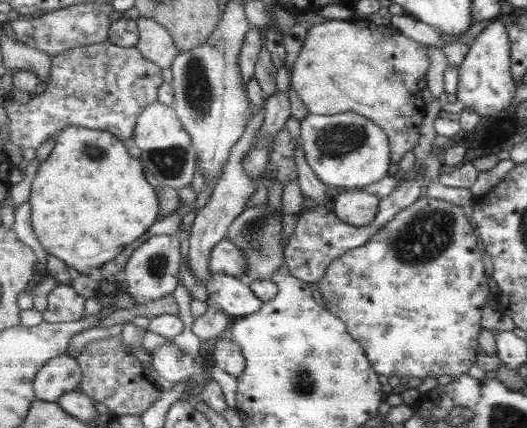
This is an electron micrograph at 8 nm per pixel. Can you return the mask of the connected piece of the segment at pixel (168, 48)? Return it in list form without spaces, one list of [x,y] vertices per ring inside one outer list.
[[[142,16],[137,19],[137,26],[141,35],[137,49],[162,69],[171,69],[180,54],[180,49],[174,43],[173,34],[156,20]]]

